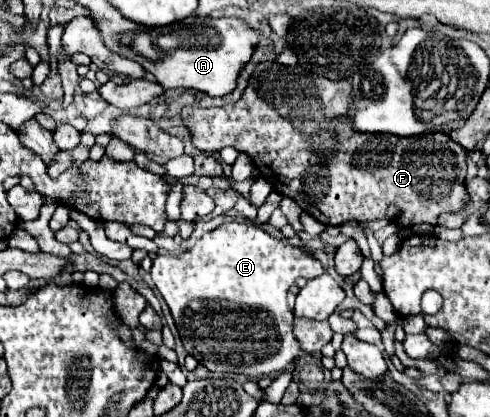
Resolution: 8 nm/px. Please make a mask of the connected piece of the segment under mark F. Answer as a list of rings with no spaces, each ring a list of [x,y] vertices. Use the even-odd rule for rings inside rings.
[[[262,62],[256,66],[256,72],[244,92],[244,96],[236,102],[236,104],[228,104],[222,108],[194,108],[188,106],[182,110],[182,120],[184,124],[190,128],[192,132],[192,142],[196,148],[200,148],[202,152],[218,152],[224,146],[232,146],[238,152],[244,152],[252,158],[254,166],[260,170],[262,178],[266,178],[272,188],[276,192],[280,192],[282,196],[292,198],[304,212],[308,212],[310,216],[314,216],[318,222],[326,224],[326,226],[340,226],[344,222],[372,222],[372,220],[384,220],[388,216],[388,206],[396,204],[398,206],[398,214],[394,218],[394,222],[398,222],[400,226],[414,226],[414,224],[436,224],[438,216],[442,212],[458,212],[466,206],[466,202],[470,200],[466,188],[464,188],[464,176],[466,176],[466,150],[456,144],[448,134],[420,134],[420,136],[410,136],[410,138],[398,138],[394,134],[366,134],[366,132],[358,132],[350,126],[350,116],[348,116],[348,108],[350,108],[350,90],[352,84],[346,80],[328,80],[322,76],[310,76],[310,74],[300,74],[300,70],[296,70],[294,66],[284,66],[278,62]]]

